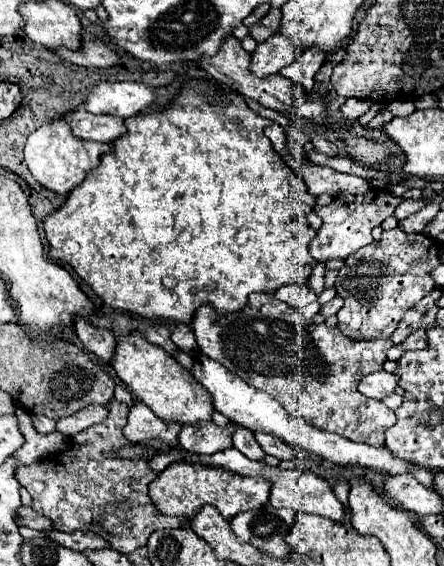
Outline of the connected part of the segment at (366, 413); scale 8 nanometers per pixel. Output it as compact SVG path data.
M252 293L244 309L228 315L202 305L194 313L192 331L204 355L222 363L258 391L272 395L290 415L304 419L304 423L372 447L384 445L384 431L396 423L392 409L382 401L360 395L356 389L362 377L382 369L386 351L392 347L390 339L348 339L338 327L304 321L296 309L272 293Z

